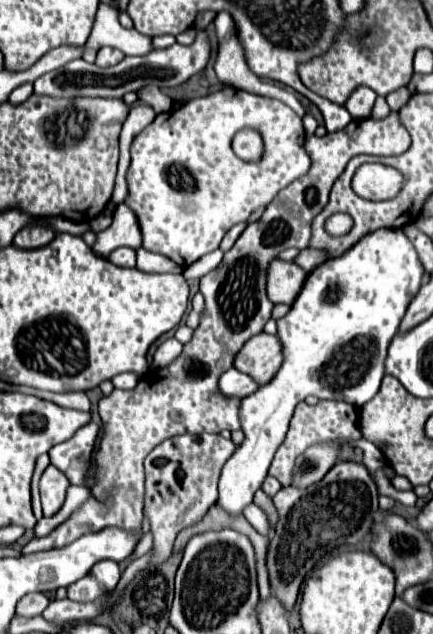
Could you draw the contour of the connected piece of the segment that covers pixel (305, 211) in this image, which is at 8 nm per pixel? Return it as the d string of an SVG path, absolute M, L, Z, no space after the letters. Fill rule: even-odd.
M392 111L386 119L382 121L374 121L374 119L354 119L350 121L344 129L336 131L336 133L326 133L324 137L306 137L304 141L304 149L312 161L310 169L306 175L298 177L296 181L292 181L290 185L286 185L276 197L274 201L266 207L264 215L256 221L250 223L242 235L236 239L234 247L224 253L222 263L210 271L208 275L204 275L200 279L200 293L204 295L204 311L200 315L200 325L194 331L194 337L190 343L184 345L184 351L166 367L162 369L152 369L148 371L140 383L132 389L132 391L122 391L122 389L114 389L112 395L102 397L100 405L98 405L98 413L102 419L102 439L100 439L100 447L96 451L94 463L96 463L96 471L92 475L92 485L88 499L64 521L60 523L60 527L56 527L50 535L38 539L34 537L28 545L22 547L22 553L36 553L36 551L48 551L48 549L60 549L72 541L76 541L78 537L86 535L86 533L96 533L102 531L104 527L116 525L116 527L124 527L124 529L140 529L142 527L142 507L144 507L144 459L146 455L160 445L164 439L174 437L174 435L182 435L182 433L220 433L224 429L228 431L236 431L240 429L240 419L238 419L238 405L240 399L234 397L222 397L218 391L218 379L224 371L228 371L232 367L232 361L236 357L236 353L240 351L240 347L254 335L262 333L266 321L270 319L272 313L272 301L266 295L266 267L272 259L276 259L276 255L288 247L296 247L296 249L306 249L308 247L308 239L310 239L310 225L312 219L324 209L324 205L328 203L328 193L334 185L334 181L340 177L340 173L344 171L346 163L356 157L356 155L400 155L410 147L410 135L404 129L404 125L398 121L396 111Z

